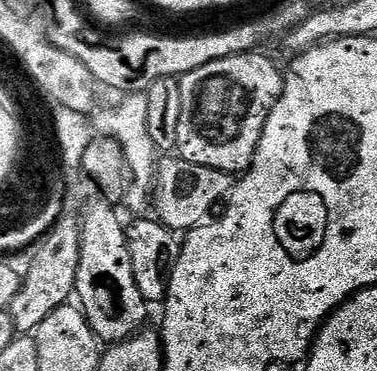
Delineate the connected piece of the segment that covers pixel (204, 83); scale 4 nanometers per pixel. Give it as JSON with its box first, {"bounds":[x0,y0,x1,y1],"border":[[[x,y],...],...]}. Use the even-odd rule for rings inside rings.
{"bounds":[178,53,285,173],"border":[[[263,53],[234,55],[221,61],[209,61],[209,65],[201,65],[201,69],[193,69],[193,73],[179,79],[183,104],[179,122],[178,158],[228,173],[243,173],[251,166],[263,136],[265,121],[275,108],[275,102],[283,95],[285,82],[284,72],[279,72],[278,65],[259,54]]]}

